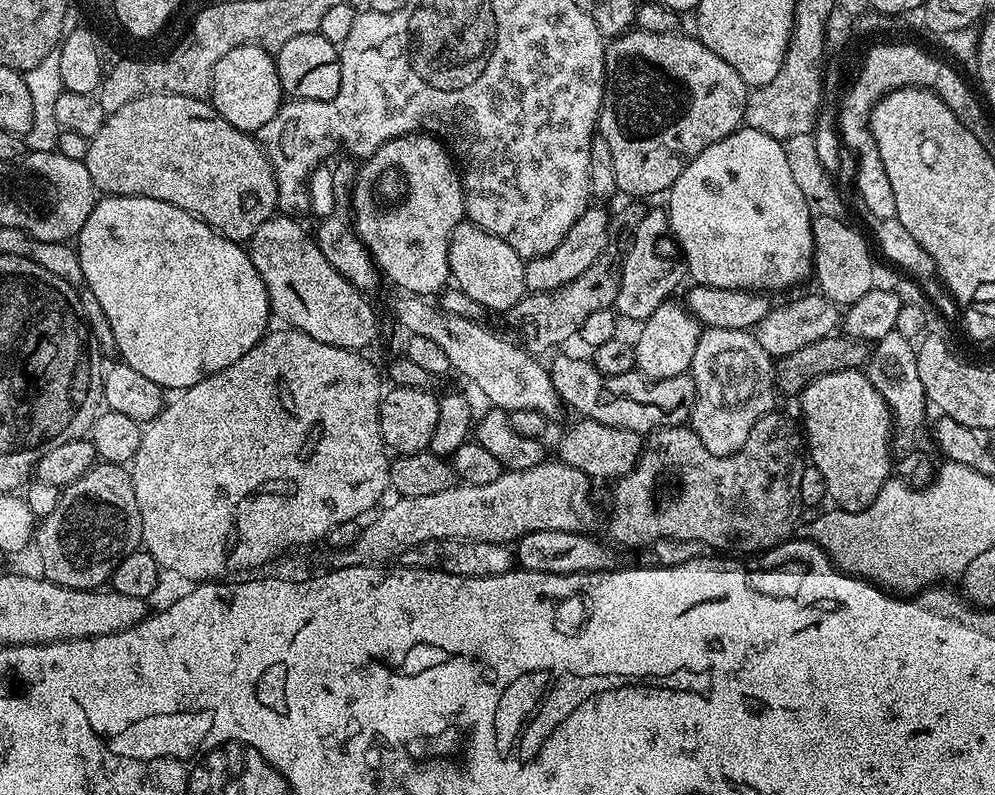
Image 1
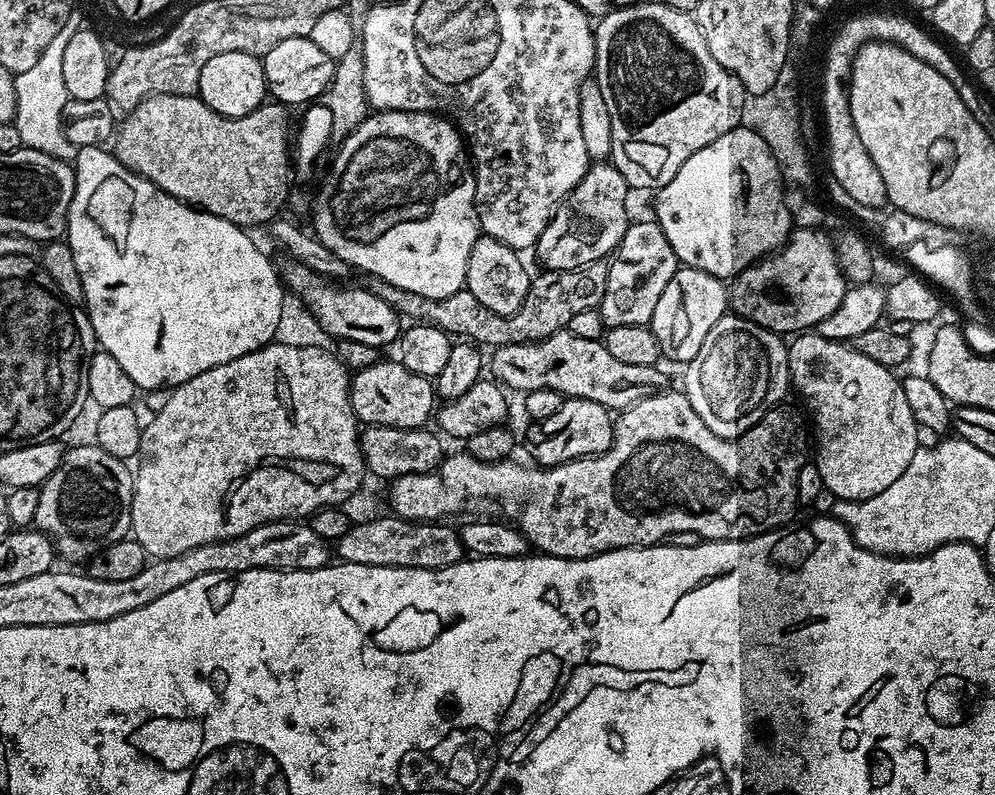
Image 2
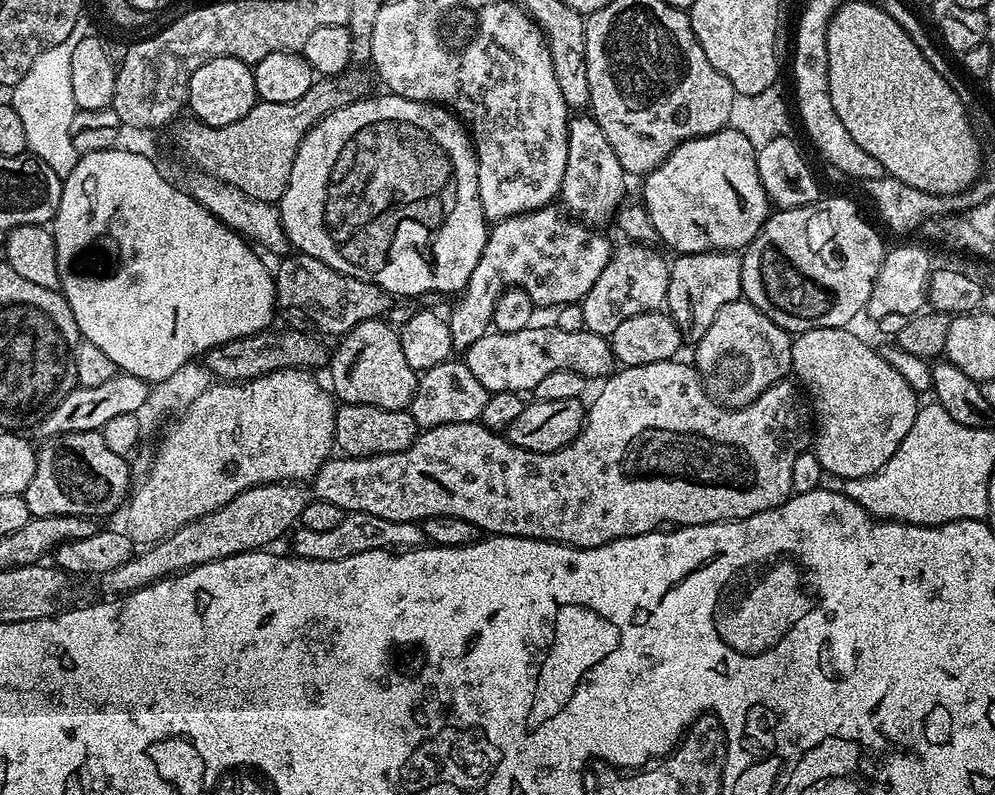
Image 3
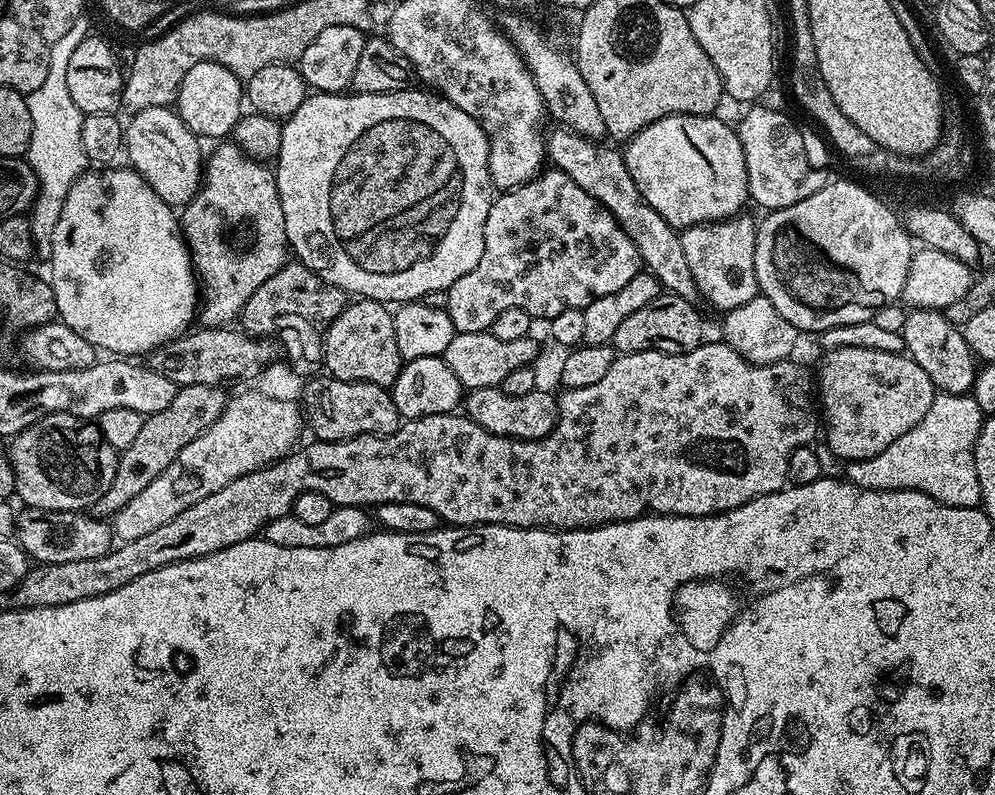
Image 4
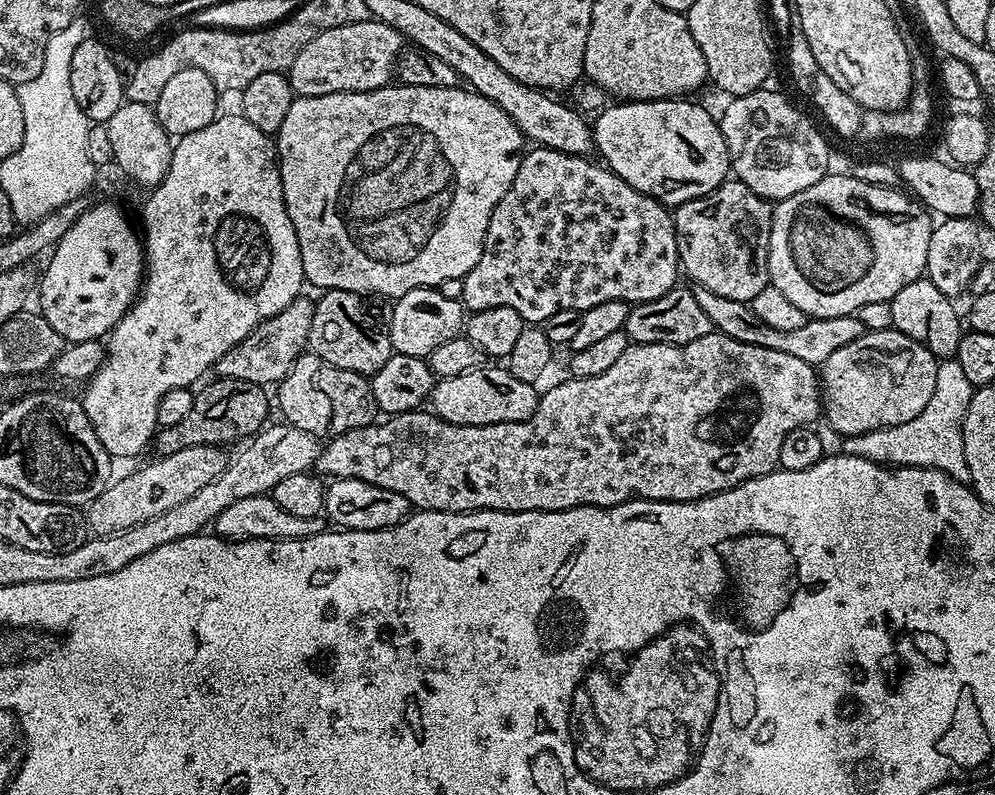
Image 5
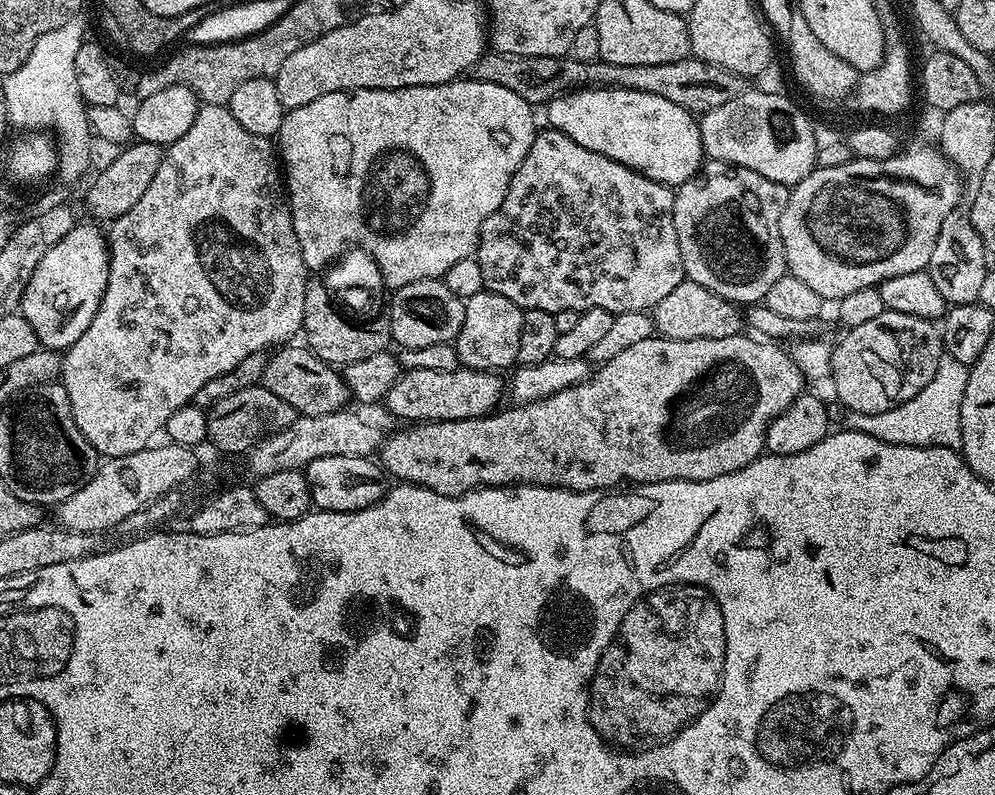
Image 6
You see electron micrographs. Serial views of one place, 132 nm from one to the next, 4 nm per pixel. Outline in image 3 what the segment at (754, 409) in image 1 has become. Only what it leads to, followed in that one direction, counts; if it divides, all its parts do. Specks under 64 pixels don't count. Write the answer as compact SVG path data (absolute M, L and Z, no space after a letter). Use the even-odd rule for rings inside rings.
M743 298L723 304L710 322L710 330L695 341L694 367L712 399L724 408L745 408L770 385L785 379L792 371L793 337L779 328L762 310Z

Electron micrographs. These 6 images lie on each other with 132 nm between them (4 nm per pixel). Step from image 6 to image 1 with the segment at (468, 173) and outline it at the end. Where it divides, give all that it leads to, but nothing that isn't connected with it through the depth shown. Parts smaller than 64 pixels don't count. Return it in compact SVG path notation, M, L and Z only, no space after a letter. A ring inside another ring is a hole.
M399 136L374 150L374 154L359 165L352 196L354 227L380 272L387 279L389 276L397 288L405 288L429 298L444 291L450 280L448 239L465 216L464 187L457 165L448 149L434 136Z

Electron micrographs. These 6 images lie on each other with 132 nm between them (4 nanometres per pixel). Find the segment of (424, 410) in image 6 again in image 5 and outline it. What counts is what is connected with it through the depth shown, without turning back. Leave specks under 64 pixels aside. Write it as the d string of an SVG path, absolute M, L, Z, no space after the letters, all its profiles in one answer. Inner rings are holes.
M507 367L471 368L466 374L454 374L437 379L432 387L430 410L438 418L458 426L490 426L498 422L522 422L528 420L530 414L540 401L540 392L536 384L518 382Z

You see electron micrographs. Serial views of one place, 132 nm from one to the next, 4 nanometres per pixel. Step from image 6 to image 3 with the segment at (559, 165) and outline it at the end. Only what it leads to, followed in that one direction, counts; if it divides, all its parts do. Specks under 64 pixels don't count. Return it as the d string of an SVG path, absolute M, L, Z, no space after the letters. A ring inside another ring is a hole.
M539 208L497 220L491 225L482 258L478 258L474 274L470 274L468 285L459 293L457 300L460 301L446 316L450 342L457 353L467 352L474 342L478 342L478 338L490 331L494 306L505 288L526 290L537 306L561 306L581 303L590 286L598 282L610 262L614 244L600 233L603 231L590 230L589 225L557 208Z

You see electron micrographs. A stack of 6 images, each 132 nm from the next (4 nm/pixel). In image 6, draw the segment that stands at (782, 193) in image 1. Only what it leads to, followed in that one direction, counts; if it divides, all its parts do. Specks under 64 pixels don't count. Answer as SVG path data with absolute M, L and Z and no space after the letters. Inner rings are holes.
M577 88L556 96L546 105L553 129L594 150L630 166L659 184L679 186L699 173L705 163L700 125L693 113L666 98L625 88Z

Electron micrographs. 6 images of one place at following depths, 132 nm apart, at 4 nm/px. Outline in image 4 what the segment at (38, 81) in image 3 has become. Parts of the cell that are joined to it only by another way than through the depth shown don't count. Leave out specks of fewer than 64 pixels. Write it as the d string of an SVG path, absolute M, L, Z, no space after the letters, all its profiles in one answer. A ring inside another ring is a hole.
M78 19L50 50L46 78L38 90L27 93L30 106L30 122L34 122L34 130L28 147L27 162L34 170L38 191L36 201L32 204L28 221L30 230L36 239L35 255L41 256L44 262L51 261L54 226L58 226L58 214L62 214L62 206L66 194L70 194L70 186L79 176L83 176L90 161L86 158L86 150L82 150L82 122L84 116L74 106L74 98L70 98L70 89L66 86L66 65L70 63L70 54L74 54L74 46L89 35L89 21Z

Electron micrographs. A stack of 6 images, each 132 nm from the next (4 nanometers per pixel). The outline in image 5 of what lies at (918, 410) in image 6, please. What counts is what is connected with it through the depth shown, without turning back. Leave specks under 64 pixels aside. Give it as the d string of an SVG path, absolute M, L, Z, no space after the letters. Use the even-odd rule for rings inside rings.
M954 358L938 363L938 377L934 384L934 398L926 402L926 410L902 426L890 426L882 430L870 430L866 434L843 437L842 453L873 460L876 464L889 466L914 466L915 468L937 468L961 482L970 481L970 470L966 466L962 426L974 385L962 371Z

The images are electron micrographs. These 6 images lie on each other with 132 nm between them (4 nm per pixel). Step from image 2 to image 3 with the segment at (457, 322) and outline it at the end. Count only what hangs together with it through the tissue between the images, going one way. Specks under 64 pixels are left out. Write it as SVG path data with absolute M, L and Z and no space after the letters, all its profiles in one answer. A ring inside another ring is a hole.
M289 254L277 264L280 264L274 268L277 305L296 316L324 316L325 337L343 337L362 322L381 319L393 307L393 297L377 284L362 278L350 278L326 266L326 262L318 262L313 256Z

